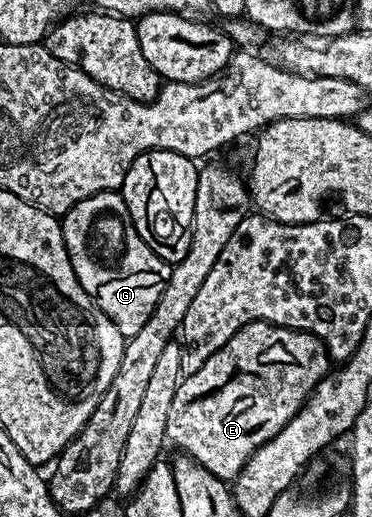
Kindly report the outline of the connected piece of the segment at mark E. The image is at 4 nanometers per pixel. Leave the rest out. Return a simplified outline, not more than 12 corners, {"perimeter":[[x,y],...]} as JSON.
{"perimeter":[[244,325],[178,384],[166,438],[233,481],[332,360]]}

